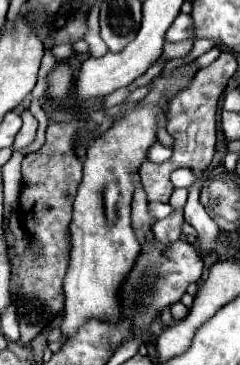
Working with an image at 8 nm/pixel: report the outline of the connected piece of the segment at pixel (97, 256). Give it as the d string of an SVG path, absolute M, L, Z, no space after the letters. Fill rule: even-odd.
M185 63L177 69L173 69L169 75L159 73L149 83L149 93L137 103L137 107L129 113L125 113L121 119L117 119L111 129L107 129L99 139L93 141L93 145L87 149L87 159L83 163L83 181L79 185L79 193L73 203L73 219L71 219L71 237L73 237L73 249L71 249L71 261L69 271L65 275L65 311L63 311L63 323L61 331L65 337L71 337L77 333L77 329L87 319L103 319L103 321L117 321L119 317L119 299L117 299L117 287L121 287L123 279L129 273L129 267L133 267L133 261L137 259L141 245L133 233L131 227L131 201L133 201L133 175L139 173L139 167L147 159L147 151L151 145L157 143L157 129L159 129L159 115L165 115L169 101L183 91L183 87L189 87L197 67L195 63ZM109 179L117 179L119 187L119 201L115 209L115 217L107 217L103 193L109 185Z

